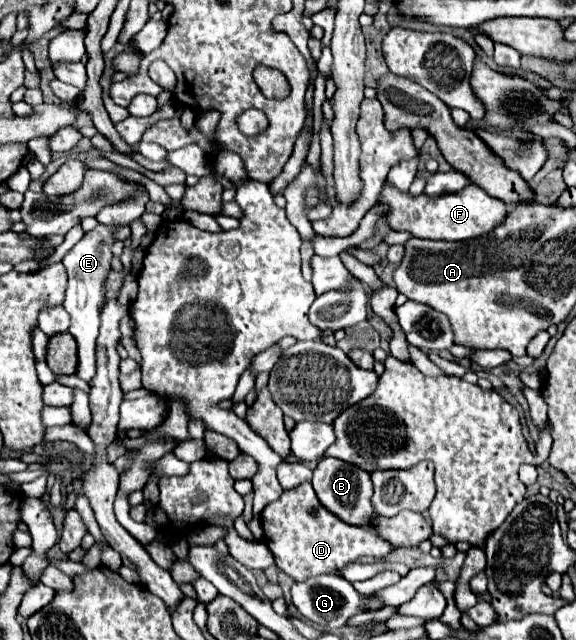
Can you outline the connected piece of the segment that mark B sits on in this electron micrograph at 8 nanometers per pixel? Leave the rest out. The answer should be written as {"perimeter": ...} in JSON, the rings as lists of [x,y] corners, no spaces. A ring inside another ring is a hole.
{"perimeter":[[[324,458],[318,462],[316,470],[314,470],[314,478],[312,478],[312,486],[316,490],[318,500],[330,510],[334,512],[338,518],[346,520],[348,524],[354,526],[368,526],[370,518],[374,514],[372,508],[372,480],[370,474],[366,474],[362,468],[348,464],[344,460],[338,458]]]}

